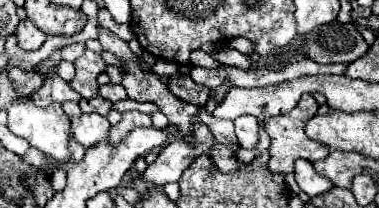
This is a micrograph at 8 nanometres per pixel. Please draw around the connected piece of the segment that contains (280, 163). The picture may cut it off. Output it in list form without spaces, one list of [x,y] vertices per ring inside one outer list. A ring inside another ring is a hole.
[[[301,96],[299,104],[297,104],[291,112],[281,114],[281,116],[275,116],[275,118],[269,118],[269,120],[263,122],[263,128],[265,128],[265,132],[267,132],[269,138],[271,138],[271,148],[269,148],[269,154],[271,154],[269,170],[271,170],[271,172],[275,172],[275,174],[279,174],[279,172],[281,172],[281,174],[289,174],[289,172],[293,172],[293,164],[295,164],[295,160],[299,160],[299,158],[305,158],[305,160],[309,160],[309,162],[327,158],[329,148],[323,146],[323,144],[317,144],[317,142],[309,140],[309,138],[305,136],[305,132],[303,132],[307,120],[317,114],[317,108],[319,108],[319,106],[317,106],[317,102],[315,102],[313,96]]]

